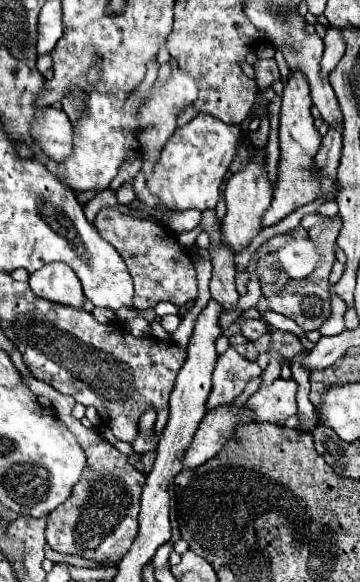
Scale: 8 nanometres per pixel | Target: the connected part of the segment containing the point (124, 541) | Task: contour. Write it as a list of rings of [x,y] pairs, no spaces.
[[[23,378],[23,380],[37,396],[45,396],[57,408],[59,420],[63,420],[63,424],[73,432],[79,446],[87,454],[87,466],[83,470],[83,478],[75,484],[73,494],[67,498],[67,502],[57,506],[47,516],[45,538],[49,546],[59,554],[79,556],[85,560],[93,560],[97,564],[119,562],[127,554],[139,532],[137,516],[139,516],[139,498],[145,484],[145,474],[135,470],[129,458],[121,454],[115,446],[101,440],[93,430],[85,428],[79,420],[71,416],[69,410],[73,408],[75,402],[65,404],[67,412],[61,414],[61,404],[63,404],[61,392],[35,378]]]

